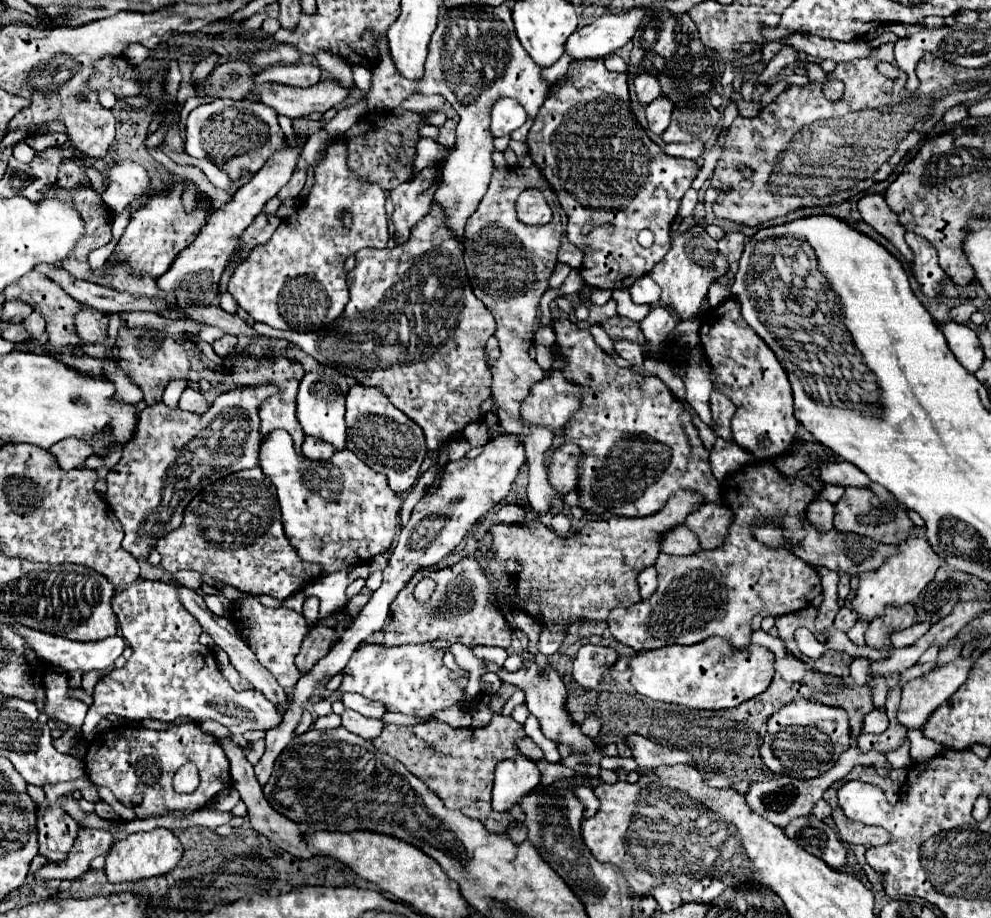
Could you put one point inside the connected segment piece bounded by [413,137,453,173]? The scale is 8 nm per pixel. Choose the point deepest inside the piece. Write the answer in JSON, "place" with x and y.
{"place":[428,151]}

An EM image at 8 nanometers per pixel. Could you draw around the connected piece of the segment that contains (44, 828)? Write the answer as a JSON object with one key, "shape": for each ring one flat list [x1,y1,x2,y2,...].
{"shape":[[39,803,39,853,51,863,65,861,77,839,79,823,59,805]]}

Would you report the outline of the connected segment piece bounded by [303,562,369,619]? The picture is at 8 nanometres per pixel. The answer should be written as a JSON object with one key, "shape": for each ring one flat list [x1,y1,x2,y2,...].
{"shape":[[366,562,351,566,351,569,345,569,343,573,331,573,327,577,319,577,303,589,305,595,317,595,321,599,319,619,331,617,345,607,345,603,347,603,345,589,359,577,363,577,363,579,369,577,369,567]]}

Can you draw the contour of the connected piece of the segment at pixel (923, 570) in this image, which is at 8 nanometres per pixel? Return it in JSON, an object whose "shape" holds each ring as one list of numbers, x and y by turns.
{"shape":[[925,537,903,541,899,547,899,555,887,557,887,561,875,573,867,573,867,577,859,579,859,589,851,601,853,609,859,613,859,621,871,623,873,619,881,617,887,607,903,607,905,603,915,601,941,567,939,555,931,549]]}

